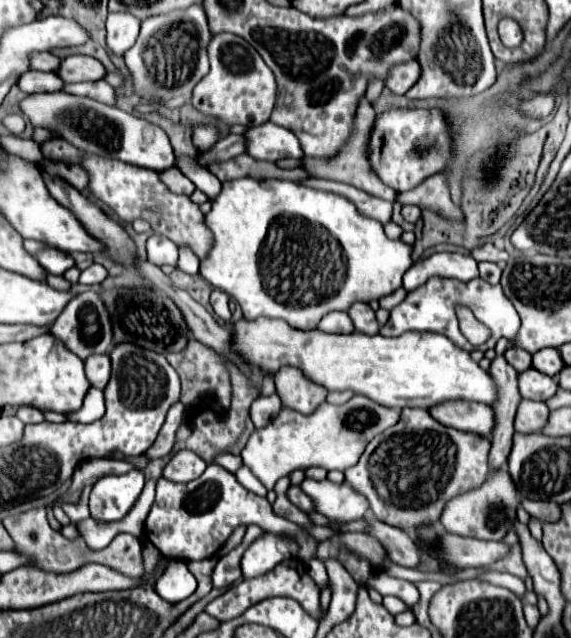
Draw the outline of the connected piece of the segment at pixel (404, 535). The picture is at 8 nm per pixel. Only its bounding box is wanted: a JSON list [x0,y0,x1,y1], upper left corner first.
[366,516,420,568]

